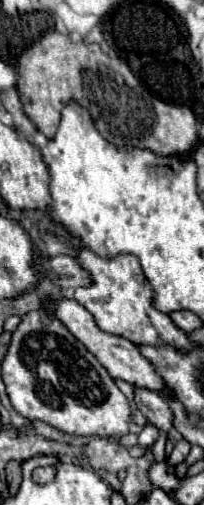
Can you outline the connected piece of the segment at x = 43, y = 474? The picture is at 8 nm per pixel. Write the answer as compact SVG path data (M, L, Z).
M45 466L45 468L37 468L35 472L33 472L33 480L35 482L39 482L39 484L47 484L47 482L51 482L53 478L55 478L55 468L53 466Z

